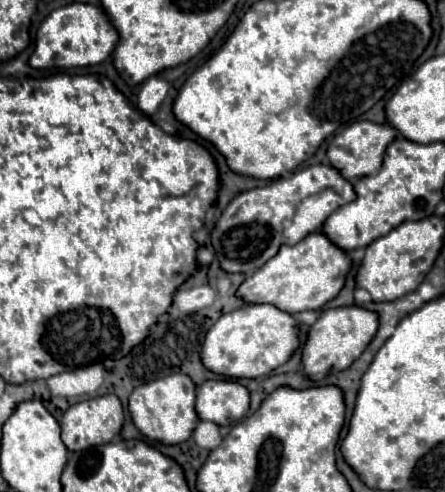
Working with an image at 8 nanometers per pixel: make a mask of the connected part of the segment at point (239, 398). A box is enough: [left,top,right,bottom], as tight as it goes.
[196,380,250,426]

